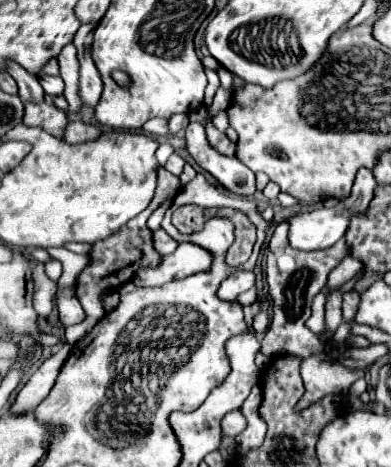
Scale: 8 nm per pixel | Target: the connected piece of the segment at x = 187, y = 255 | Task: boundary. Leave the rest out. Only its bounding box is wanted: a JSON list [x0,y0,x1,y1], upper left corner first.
[133,243,211,287]

